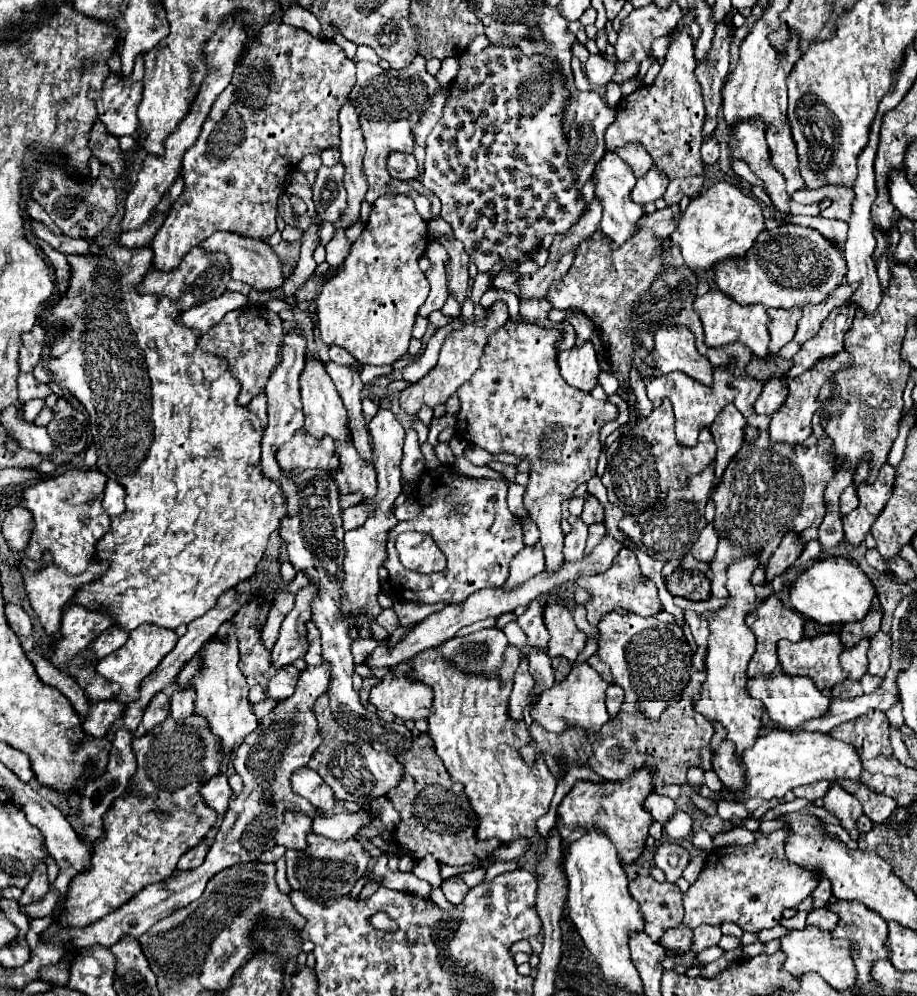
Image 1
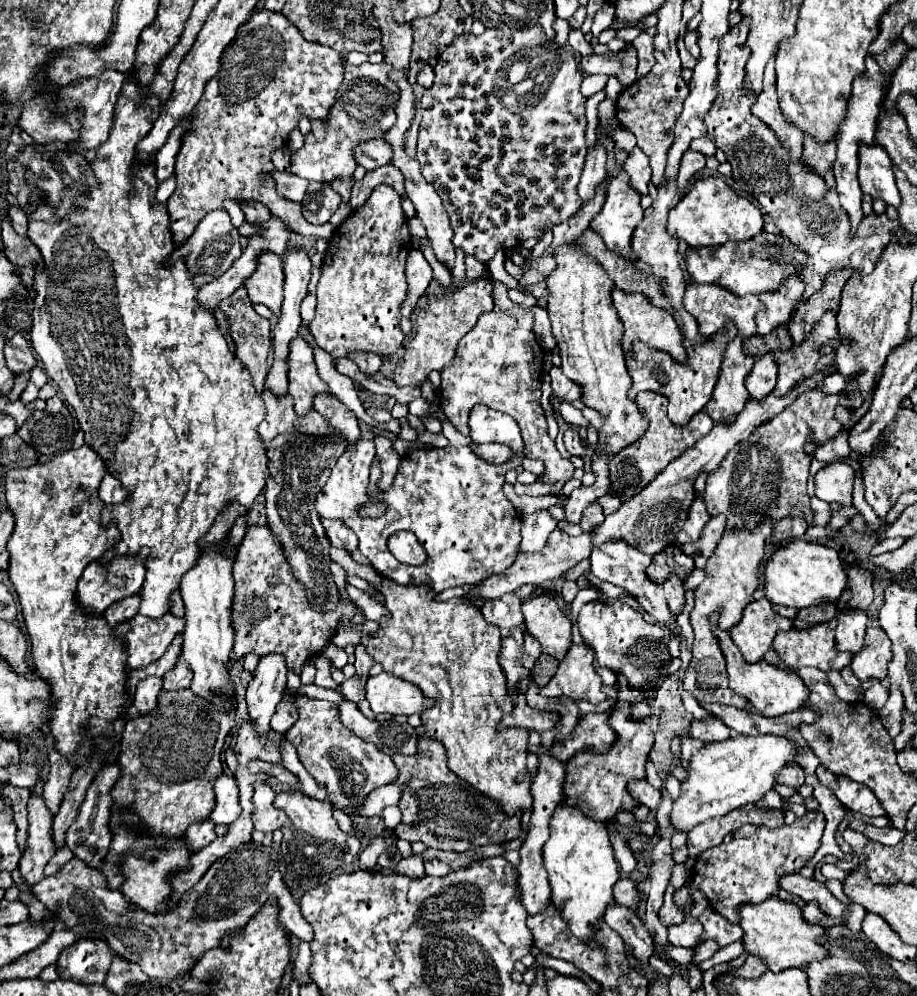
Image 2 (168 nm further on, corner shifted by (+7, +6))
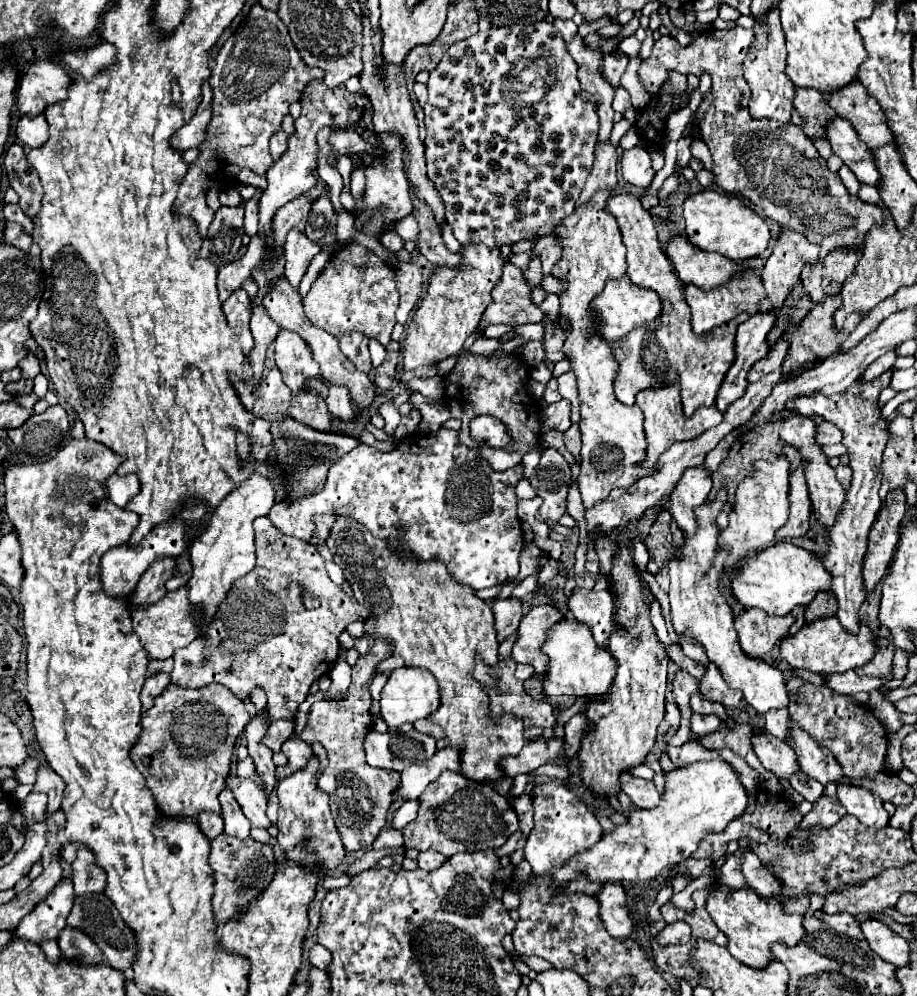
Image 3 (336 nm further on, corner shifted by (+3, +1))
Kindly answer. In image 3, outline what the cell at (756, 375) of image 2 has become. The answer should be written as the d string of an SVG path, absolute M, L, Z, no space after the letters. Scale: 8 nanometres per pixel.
M782 338L770 348L770 352L760 362L756 362L756 366L752 366L752 370L748 372L748 382L758 382L762 376L770 374L772 370L780 370L784 364L786 352L788 352L788 342Z

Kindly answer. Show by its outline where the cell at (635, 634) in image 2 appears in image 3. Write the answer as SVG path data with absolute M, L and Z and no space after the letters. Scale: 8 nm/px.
M574 588L568 600L568 608L580 624L586 624L590 628L598 648L606 648L614 630L620 628L614 616L614 598L608 590L592 592Z

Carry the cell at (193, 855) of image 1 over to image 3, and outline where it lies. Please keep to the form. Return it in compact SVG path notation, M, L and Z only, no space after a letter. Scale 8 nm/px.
M204 812L196 820L198 820L198 826L200 826L200 830L204 832L204 836L208 840L214 840L218 834L224 832L222 830L224 828L224 822L222 822L222 816L220 814L208 814L208 812Z

